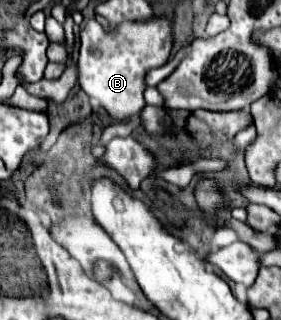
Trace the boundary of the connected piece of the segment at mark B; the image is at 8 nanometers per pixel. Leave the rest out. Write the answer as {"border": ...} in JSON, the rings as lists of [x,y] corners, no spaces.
{"border":[[[153,17],[151,21],[143,23],[123,23],[117,29],[117,35],[107,35],[97,19],[89,19],[81,29],[81,49],[77,63],[73,67],[67,67],[57,81],[41,79],[37,83],[27,83],[23,87],[31,95],[63,103],[71,87],[79,83],[89,97],[99,101],[99,105],[107,111],[107,115],[113,121],[127,121],[145,107],[143,101],[145,73],[153,67],[165,65],[169,53],[171,53],[171,27],[167,19]]]}

